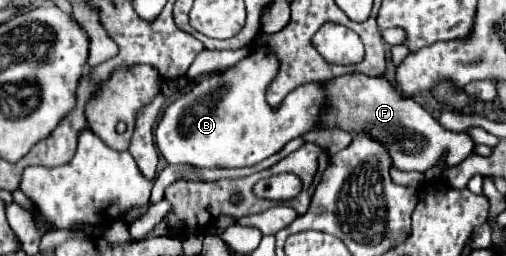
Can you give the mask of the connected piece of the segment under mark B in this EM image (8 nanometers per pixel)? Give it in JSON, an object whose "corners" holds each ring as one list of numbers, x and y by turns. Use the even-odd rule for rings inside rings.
{"corners":[[263,45,233,67,199,81,167,105,157,125,157,147,171,149,173,165,247,167,275,155,291,139,317,131,317,121,325,113,323,83,301,85,285,97,279,109,271,109,265,101,265,91,277,71,277,55,273,55,271,47]]}

